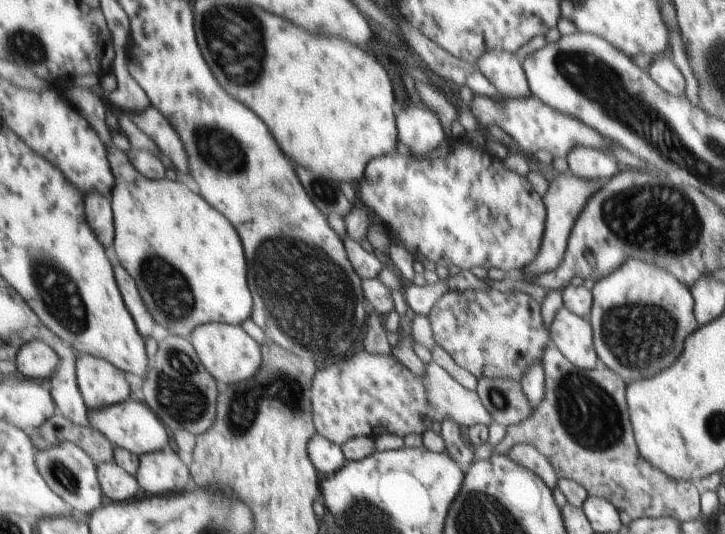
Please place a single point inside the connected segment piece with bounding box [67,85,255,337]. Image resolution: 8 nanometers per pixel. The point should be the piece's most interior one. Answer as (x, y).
(191, 263)

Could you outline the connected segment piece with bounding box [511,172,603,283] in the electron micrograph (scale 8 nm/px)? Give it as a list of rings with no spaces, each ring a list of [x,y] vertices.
[[[560,173],[560,175],[549,183],[548,191],[543,197],[547,210],[546,227],[544,228],[543,244],[540,244],[540,252],[531,264],[524,266],[519,272],[514,272],[511,276],[523,282],[531,282],[538,274],[554,271],[563,263],[566,255],[567,244],[570,241],[572,226],[575,226],[580,214],[586,208],[592,196],[595,196],[602,188],[603,182],[586,180],[571,173]]]

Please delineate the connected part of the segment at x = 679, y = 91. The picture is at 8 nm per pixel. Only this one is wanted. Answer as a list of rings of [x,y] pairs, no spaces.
[[[663,53],[653,56],[650,68],[647,70],[652,80],[674,96],[683,96],[686,83],[684,76],[673,59],[666,57]]]

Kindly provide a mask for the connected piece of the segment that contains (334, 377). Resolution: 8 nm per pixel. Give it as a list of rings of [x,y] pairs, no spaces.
[[[358,352],[334,366],[324,368],[315,377],[313,406],[316,414],[316,427],[319,434],[326,436],[338,445],[348,443],[352,438],[366,436],[380,437],[394,434],[404,439],[408,434],[423,437],[427,432],[424,420],[441,422],[452,418],[459,426],[470,424],[490,426],[494,420],[484,407],[476,390],[458,384],[450,374],[437,363],[425,364],[426,374],[418,376],[393,355],[382,356]]]

